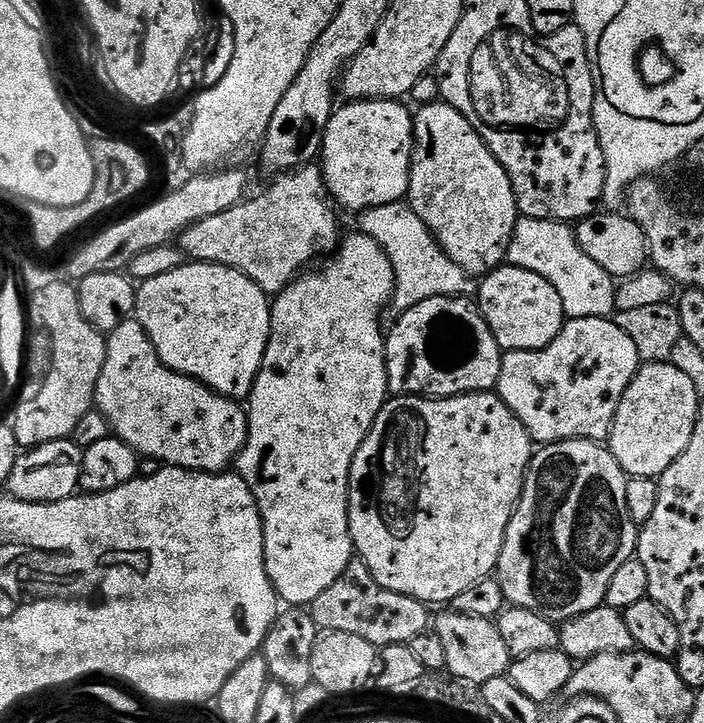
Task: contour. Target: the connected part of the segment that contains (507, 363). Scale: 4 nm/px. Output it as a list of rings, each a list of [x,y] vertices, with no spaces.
[[[565,319],[564,328],[541,352],[504,352],[500,361],[500,377],[495,386],[500,400],[522,422],[537,445],[557,444],[563,440],[607,441],[612,432],[618,402],[626,394],[626,386],[640,369],[642,361],[634,342],[616,324],[615,319]]]

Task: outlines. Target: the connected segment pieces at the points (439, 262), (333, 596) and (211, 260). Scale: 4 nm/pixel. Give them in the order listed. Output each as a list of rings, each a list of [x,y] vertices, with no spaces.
[[[407,202],[398,204],[383,204],[368,208],[359,213],[359,231],[378,242],[390,258],[390,266],[394,268],[396,288],[392,292],[390,308],[393,313],[399,314],[418,306],[418,302],[426,302],[430,298],[439,296],[467,297],[468,291],[473,291],[474,280],[462,270],[442,250],[440,243],[426,224],[414,214],[414,210]]]
[[[358,558],[348,563],[330,590],[322,590],[322,594],[318,594],[318,598],[310,605],[310,611],[317,629],[343,630],[346,634],[355,634],[358,638],[366,638],[366,642],[370,642],[377,650],[395,644],[411,645],[418,634],[430,628],[429,605],[378,586],[374,574],[370,574],[368,567]]]
[[[301,166],[273,180],[276,181],[253,200],[245,199],[221,213],[202,218],[178,236],[178,247],[189,261],[230,266],[246,274],[269,298],[279,296],[301,270],[311,265],[308,263],[319,244],[337,239],[336,216],[319,167]]]

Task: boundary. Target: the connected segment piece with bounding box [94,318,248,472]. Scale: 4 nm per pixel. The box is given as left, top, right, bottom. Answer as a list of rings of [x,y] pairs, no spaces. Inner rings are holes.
[[[134,318],[123,320],[113,332],[107,333],[106,336],[106,362],[102,366],[102,374],[98,378],[98,386],[96,387],[95,407],[106,418],[111,435],[117,436],[122,442],[126,442],[126,446],[130,446],[136,451],[137,456],[147,458],[153,456],[159,463],[164,466],[174,468],[188,468],[192,472],[222,472],[225,471],[239,456],[245,444],[248,442],[248,413],[237,401],[219,396],[214,390],[207,388],[205,384],[201,384],[199,380],[182,375],[181,372],[170,370],[162,362],[162,358],[158,358],[158,354],[154,350],[154,346],[150,342],[150,338],[146,334],[146,330],[142,330],[142,326]]]

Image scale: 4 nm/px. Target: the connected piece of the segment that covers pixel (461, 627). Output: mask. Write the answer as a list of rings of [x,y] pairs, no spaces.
[[[455,610],[441,612],[444,613],[437,620],[435,617],[434,631],[446,649],[444,665],[449,675],[465,678],[466,681],[479,686],[507,673],[512,657],[493,621],[462,615]]]

